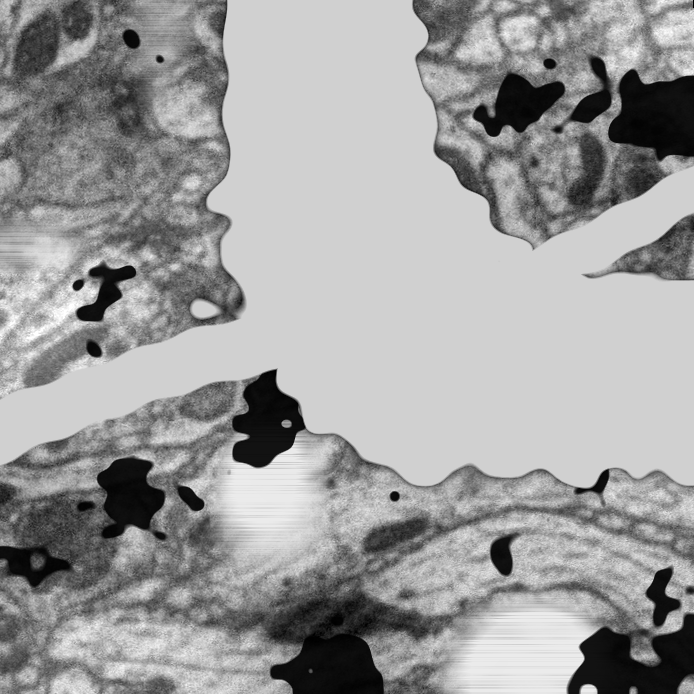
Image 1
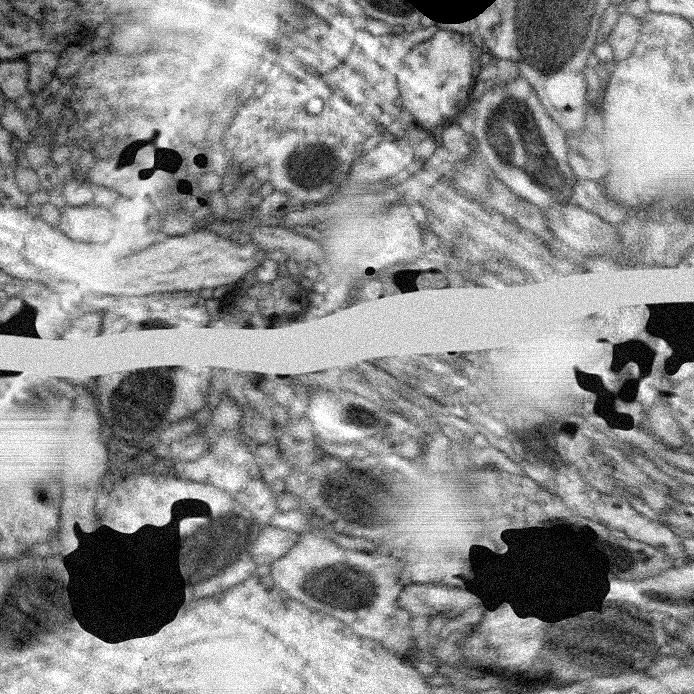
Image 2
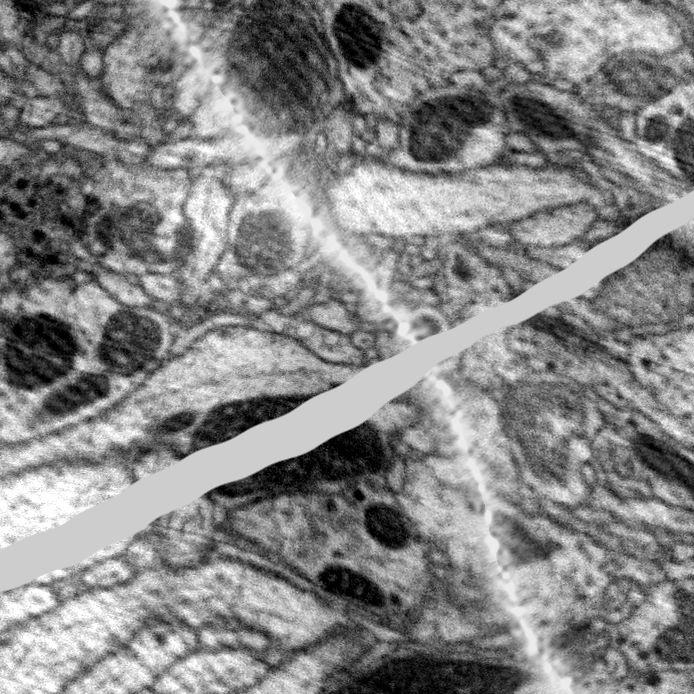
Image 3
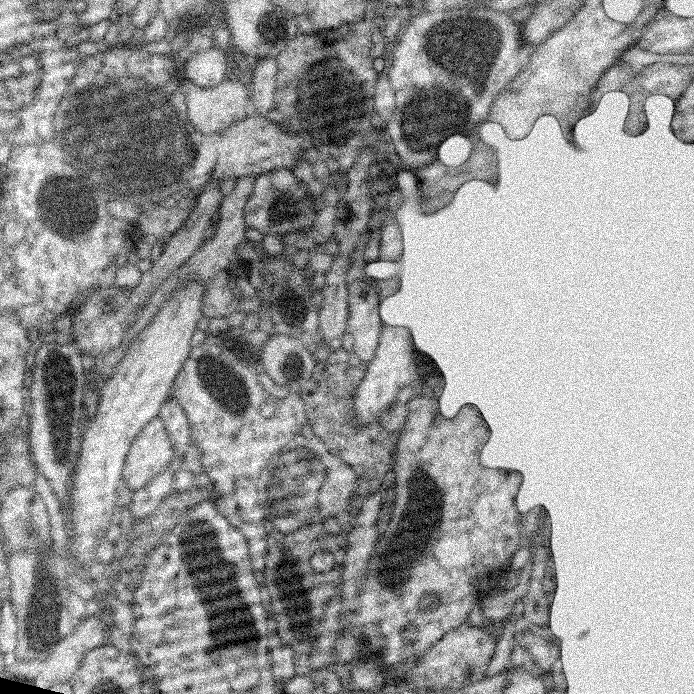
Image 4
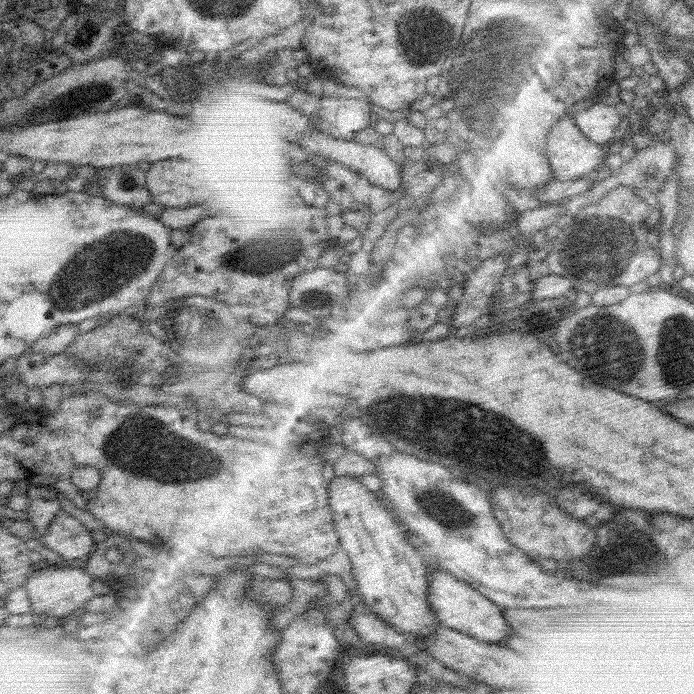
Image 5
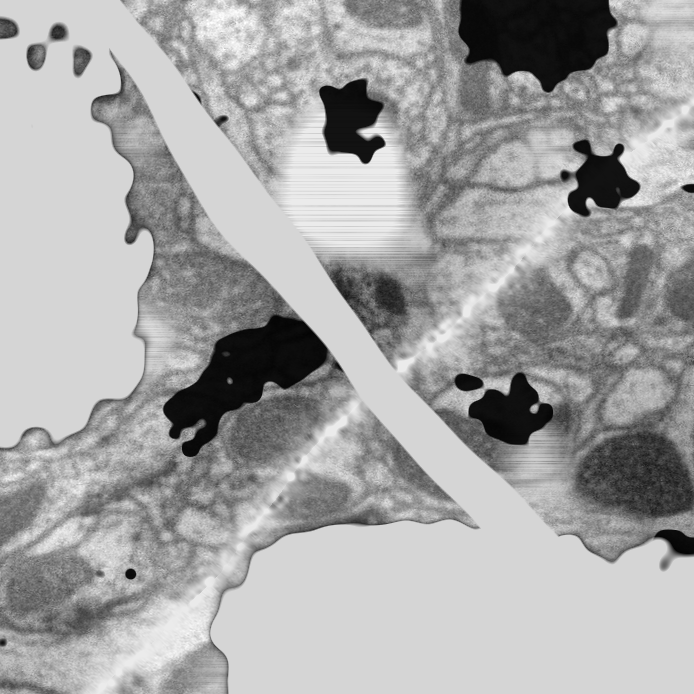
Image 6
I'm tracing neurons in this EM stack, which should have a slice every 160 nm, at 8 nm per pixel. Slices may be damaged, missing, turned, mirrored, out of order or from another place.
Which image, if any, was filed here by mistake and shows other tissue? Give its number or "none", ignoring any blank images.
none

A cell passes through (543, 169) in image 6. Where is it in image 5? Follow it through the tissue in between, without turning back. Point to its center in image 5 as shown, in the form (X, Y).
(599, 123)

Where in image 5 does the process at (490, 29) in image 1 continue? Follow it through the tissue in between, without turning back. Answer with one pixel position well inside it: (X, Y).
(571, 157)

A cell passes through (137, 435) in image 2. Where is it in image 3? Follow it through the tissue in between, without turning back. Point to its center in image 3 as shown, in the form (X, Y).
(269, 232)

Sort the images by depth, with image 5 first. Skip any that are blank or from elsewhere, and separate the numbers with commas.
5, 4, 3, 1, 2, 6

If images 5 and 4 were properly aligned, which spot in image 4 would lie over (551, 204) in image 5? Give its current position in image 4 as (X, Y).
(276, 140)

